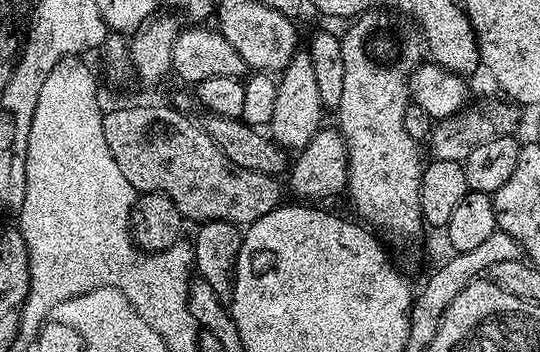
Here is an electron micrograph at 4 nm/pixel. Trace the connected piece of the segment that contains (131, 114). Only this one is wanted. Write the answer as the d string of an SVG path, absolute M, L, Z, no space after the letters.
M168 105L168 107L120 107L117 111L110 111L110 109L104 111L106 145L110 145L110 153L114 153L114 161L118 161L118 169L122 169L122 177L126 177L126 181L130 181L130 185L137 193L164 195L170 201L174 201L181 219L185 221L193 219L193 224L196 225L210 221L226 221L237 225L247 225L258 221L258 217L266 217L266 213L270 213L275 207L279 207L285 202L286 187L277 176L258 173L254 169L242 169L242 165L234 165L234 161L230 161L230 157L226 157L226 153L222 153L222 149L218 149L218 145L214 145L214 141L210 141L210 137L206 137L199 122L195 118L187 119L188 117L185 112L177 111L172 105Z

